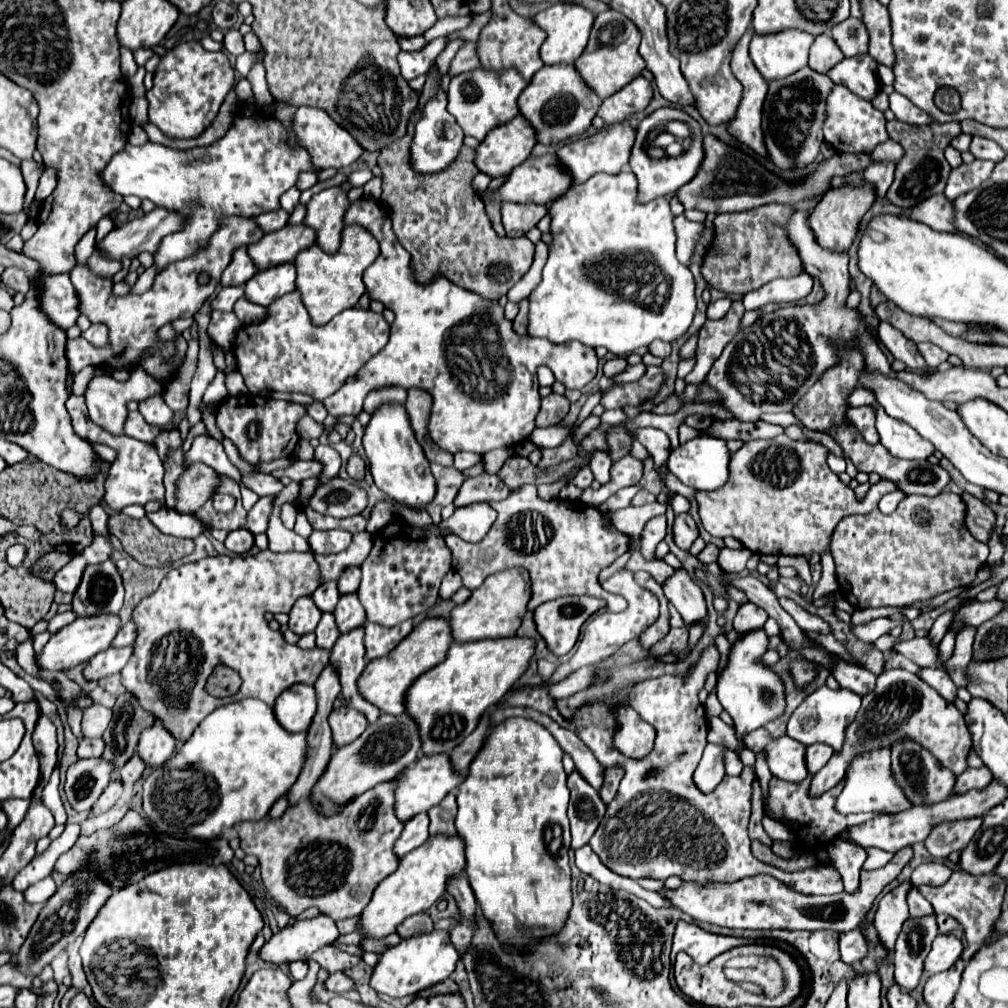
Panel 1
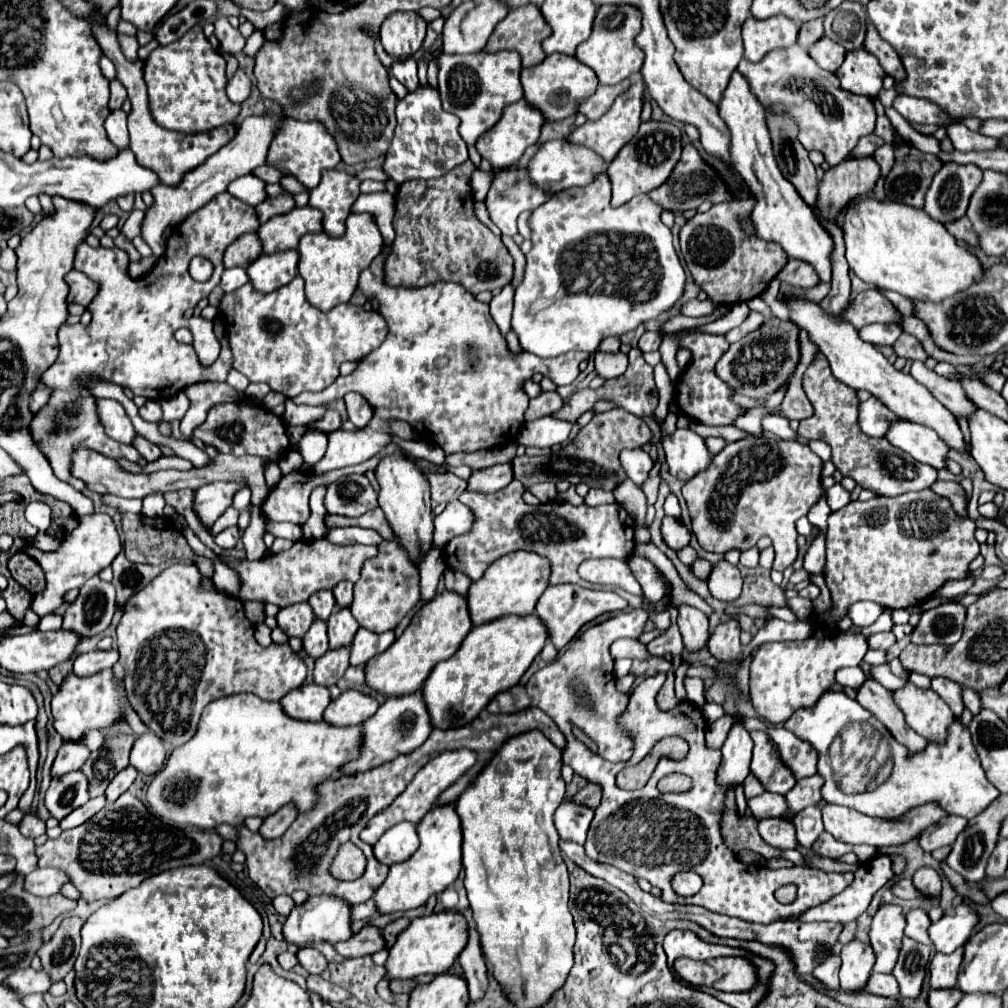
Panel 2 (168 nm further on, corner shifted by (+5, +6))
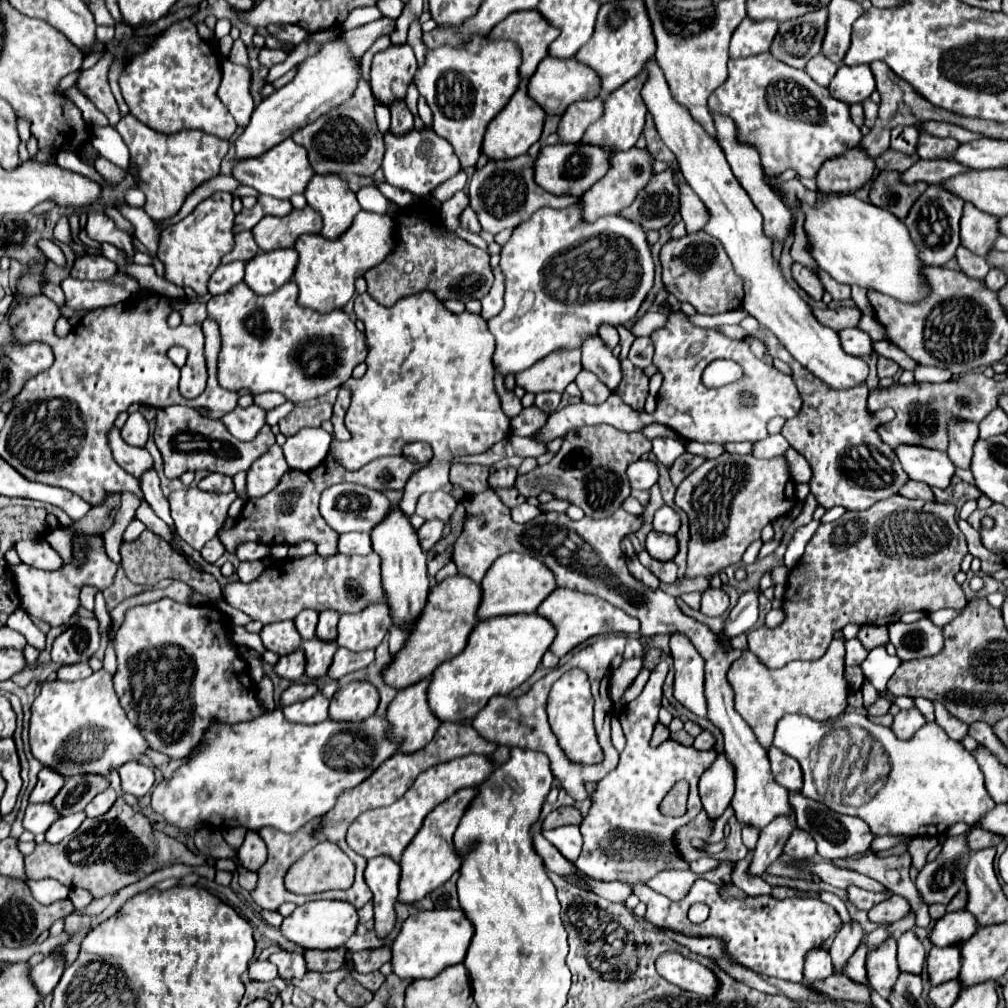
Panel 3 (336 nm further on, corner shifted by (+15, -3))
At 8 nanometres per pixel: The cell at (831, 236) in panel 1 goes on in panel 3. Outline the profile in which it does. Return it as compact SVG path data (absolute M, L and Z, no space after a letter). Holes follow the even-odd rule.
M860 148L824 162L816 182L822 194L852 194L860 190L874 174L874 162Z

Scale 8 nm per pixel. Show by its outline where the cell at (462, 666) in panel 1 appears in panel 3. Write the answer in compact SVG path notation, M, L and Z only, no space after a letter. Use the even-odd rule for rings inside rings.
M512 614L478 622L466 648L432 672L428 704L434 716L442 722L472 720L492 696L506 696L532 676L554 636L554 626L538 614Z

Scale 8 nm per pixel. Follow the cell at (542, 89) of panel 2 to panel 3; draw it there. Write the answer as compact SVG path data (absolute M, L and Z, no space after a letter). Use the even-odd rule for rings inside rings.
M546 56L538 64L538 68L526 88L528 96L544 108L546 116L562 116L572 102L594 98L598 94L598 90L600 90L600 78L588 66L584 66L576 60L556 60L552 56Z

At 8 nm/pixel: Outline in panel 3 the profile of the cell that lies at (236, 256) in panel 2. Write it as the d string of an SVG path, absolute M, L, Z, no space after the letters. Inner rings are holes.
M240 232L236 234L236 246L232 252L228 252L220 264L228 264L228 262L236 262L236 260L242 260L242 262L248 262L252 260L254 256L258 254L258 246L252 238L250 232Z

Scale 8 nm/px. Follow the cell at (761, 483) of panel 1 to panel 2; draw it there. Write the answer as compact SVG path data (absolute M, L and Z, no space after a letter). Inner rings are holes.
M748 437L736 443L728 443L718 455L714 455L714 463L710 463L706 471L700 471L682 487L682 495L692 519L692 531L700 547L708 553L724 555L732 549L750 549L760 537L766 535L772 539L772 547L776 551L776 571L784 571L794 563L798 551L798 533L794 527L796 519L804 517L824 493L820 483L820 469L822 459L818 459L818 455L814 455L808 445L800 445L796 441L784 441L776 437Z

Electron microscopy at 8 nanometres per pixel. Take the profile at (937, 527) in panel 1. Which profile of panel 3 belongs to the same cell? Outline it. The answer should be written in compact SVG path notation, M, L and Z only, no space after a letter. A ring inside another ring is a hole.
M900 494L880 500L868 510L846 512L842 518L830 524L820 524L812 540L806 544L806 552L788 576L784 598L784 622L778 628L760 626L748 632L748 648L766 666L780 668L792 660L816 660L820 658L834 632L846 624L892 624L902 612L940 608L964 608L966 598L954 576L960 572L960 562L966 556L966 540L954 520L956 508L952 504L910 500Z

